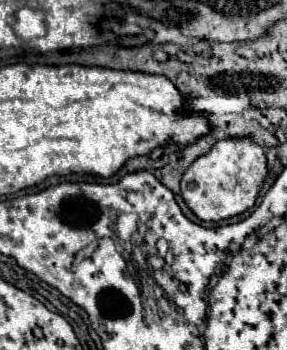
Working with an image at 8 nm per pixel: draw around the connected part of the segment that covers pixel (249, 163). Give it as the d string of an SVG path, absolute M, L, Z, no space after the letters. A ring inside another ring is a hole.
M226 137L220 139L212 145L212 149L204 155L200 155L182 175L182 197L186 201L186 205L192 209L192 213L202 219L202 221L222 221L234 215L240 215L244 211L248 211L250 207L254 207L256 197L260 193L260 187L268 175L268 165L266 165L266 151L260 143L256 143L252 137Z

